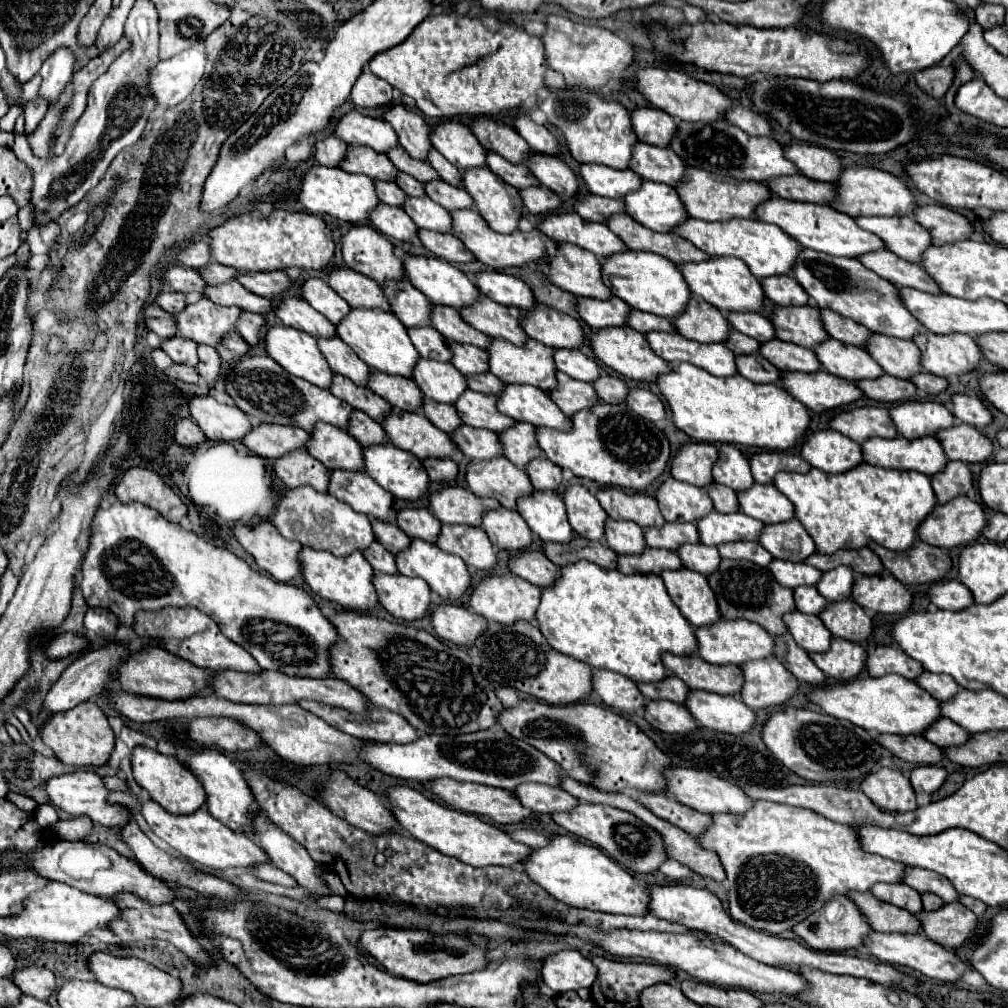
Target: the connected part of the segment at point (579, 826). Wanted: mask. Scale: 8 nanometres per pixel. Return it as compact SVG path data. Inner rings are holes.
M579 804L571 812L557 812L553 814L553 820L563 826L567 832L577 834L585 840L589 840L593 846L601 848L607 856L611 856L621 866L635 870L635 872L655 872L659 866L669 860L669 854L665 852L665 842L653 828L645 826L643 820L637 820L631 812L605 806L605 804Z

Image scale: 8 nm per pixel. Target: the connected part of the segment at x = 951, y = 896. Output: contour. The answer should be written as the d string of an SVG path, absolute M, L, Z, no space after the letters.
M907 868L905 884L909 884L921 894L933 892L939 898L943 898L943 902L957 902L961 898L961 894L955 888L951 888L945 876L935 876L935 872L925 872L923 868Z

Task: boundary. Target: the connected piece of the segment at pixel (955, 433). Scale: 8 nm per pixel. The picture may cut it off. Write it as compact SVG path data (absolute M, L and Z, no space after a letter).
M963 422L939 432L937 438L943 444L943 450L949 460L979 464L987 462L993 454L993 442L983 436L977 428Z

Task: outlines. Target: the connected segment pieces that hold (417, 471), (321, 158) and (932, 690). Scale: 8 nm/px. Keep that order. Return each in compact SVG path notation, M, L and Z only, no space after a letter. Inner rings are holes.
M391 442L365 450L367 474L401 500L419 500L429 492L429 476L417 456L395 448Z
M329 136L325 140L319 140L315 146L315 158L319 164L323 166L339 166L341 160L345 160L345 152L349 150L349 146L335 136Z
M925 672L923 676L915 678L915 682L921 684L921 688L925 688L933 698L941 702L951 700L961 690L961 686L951 676L937 676L931 672Z

